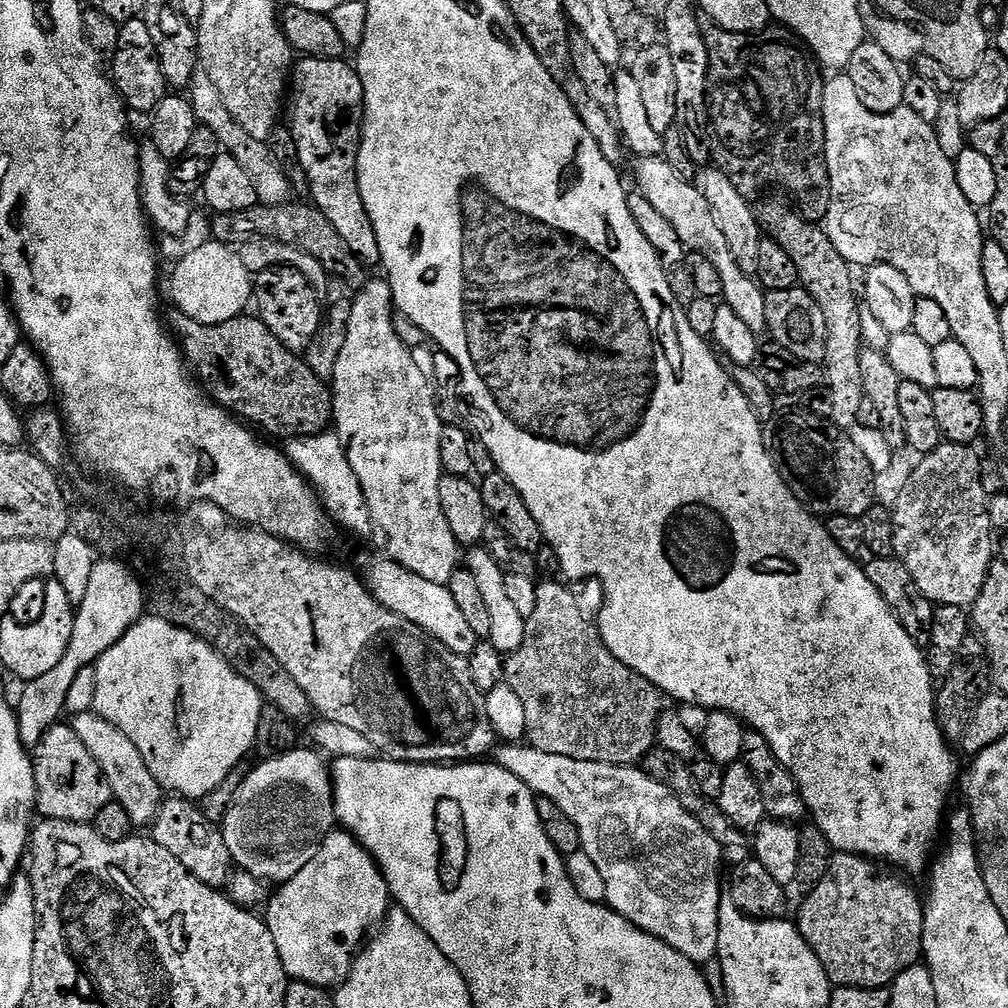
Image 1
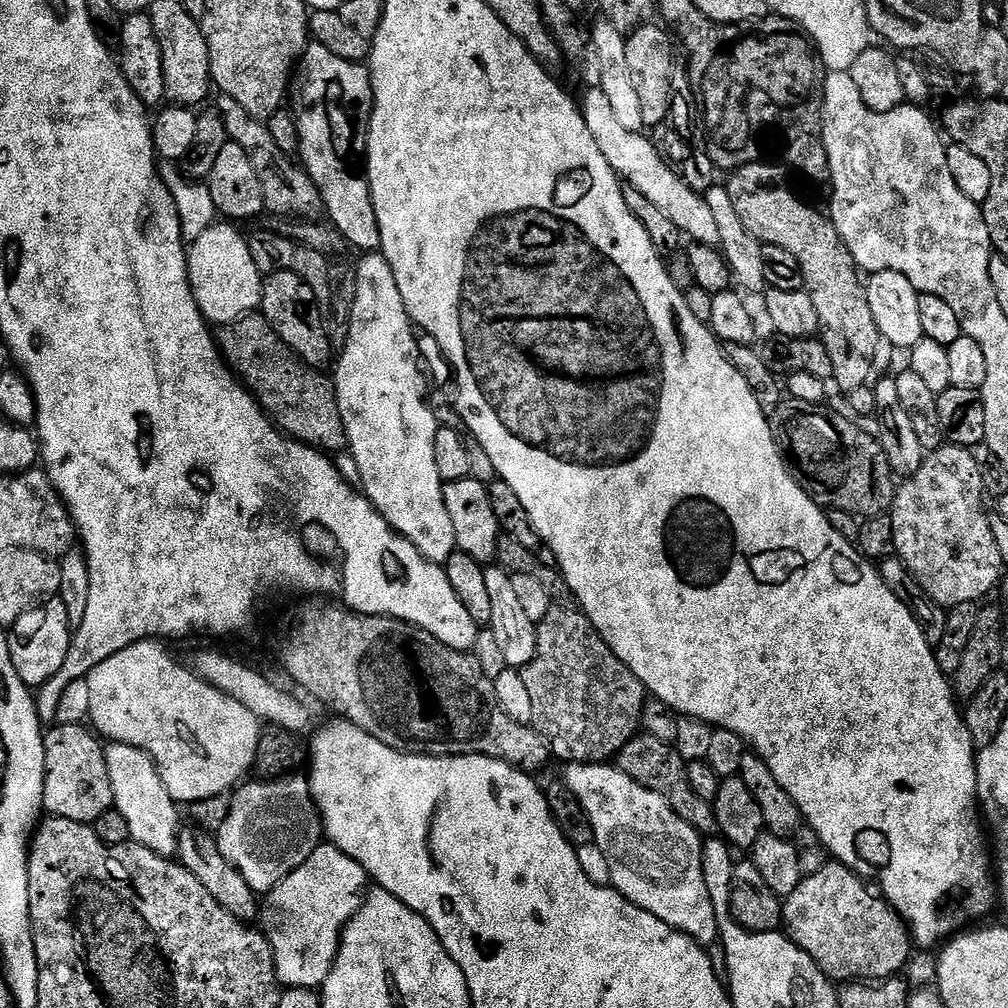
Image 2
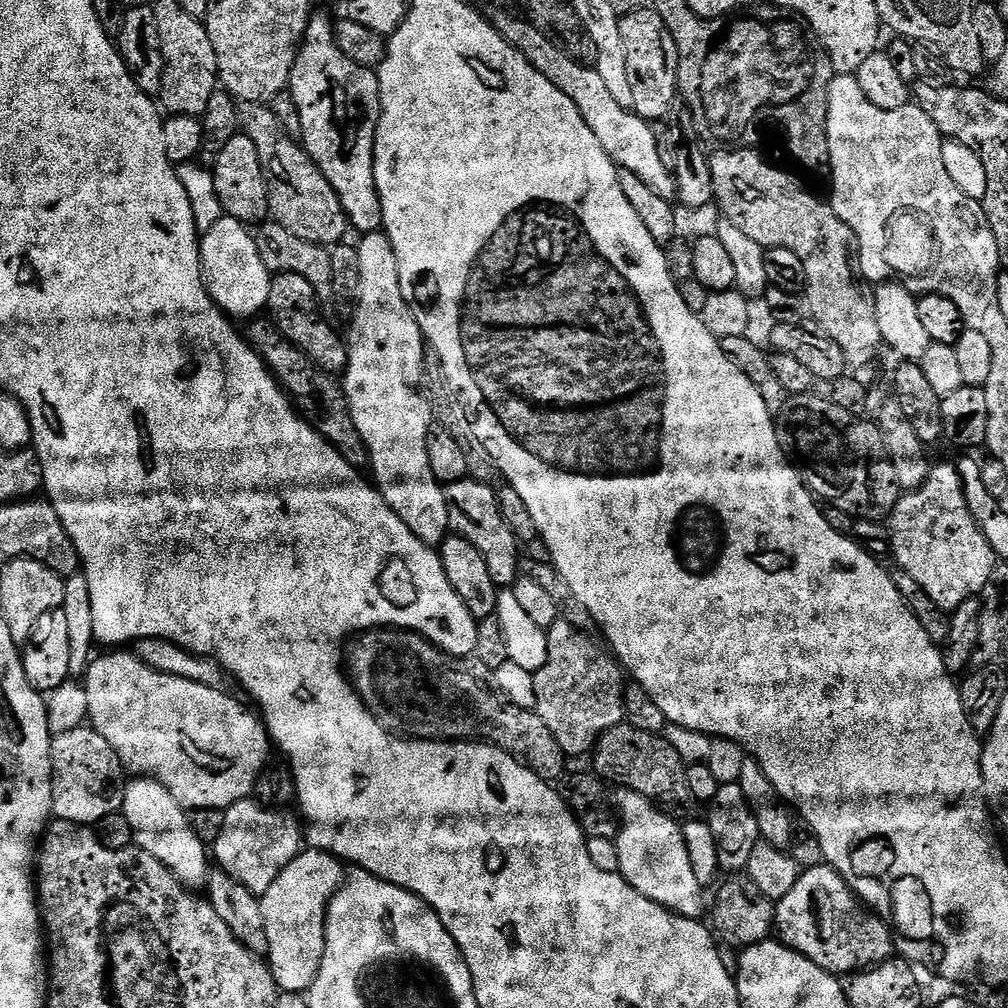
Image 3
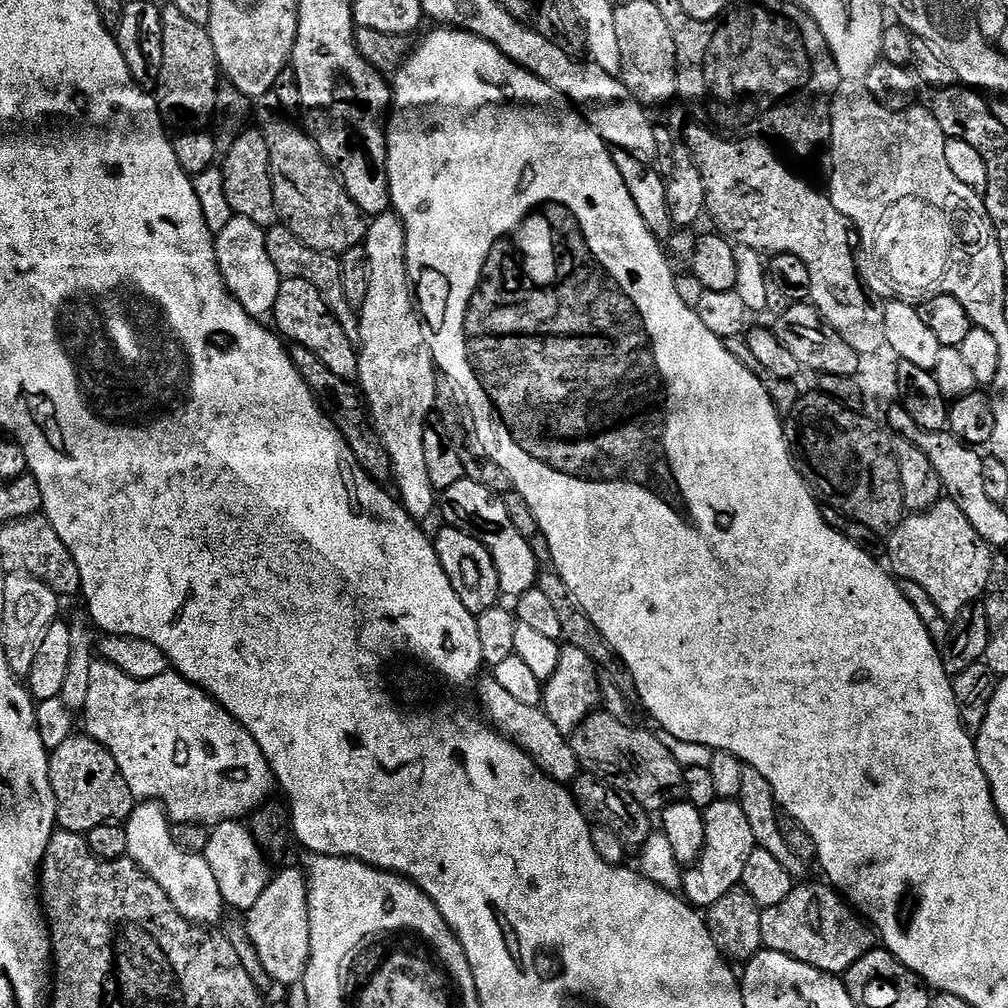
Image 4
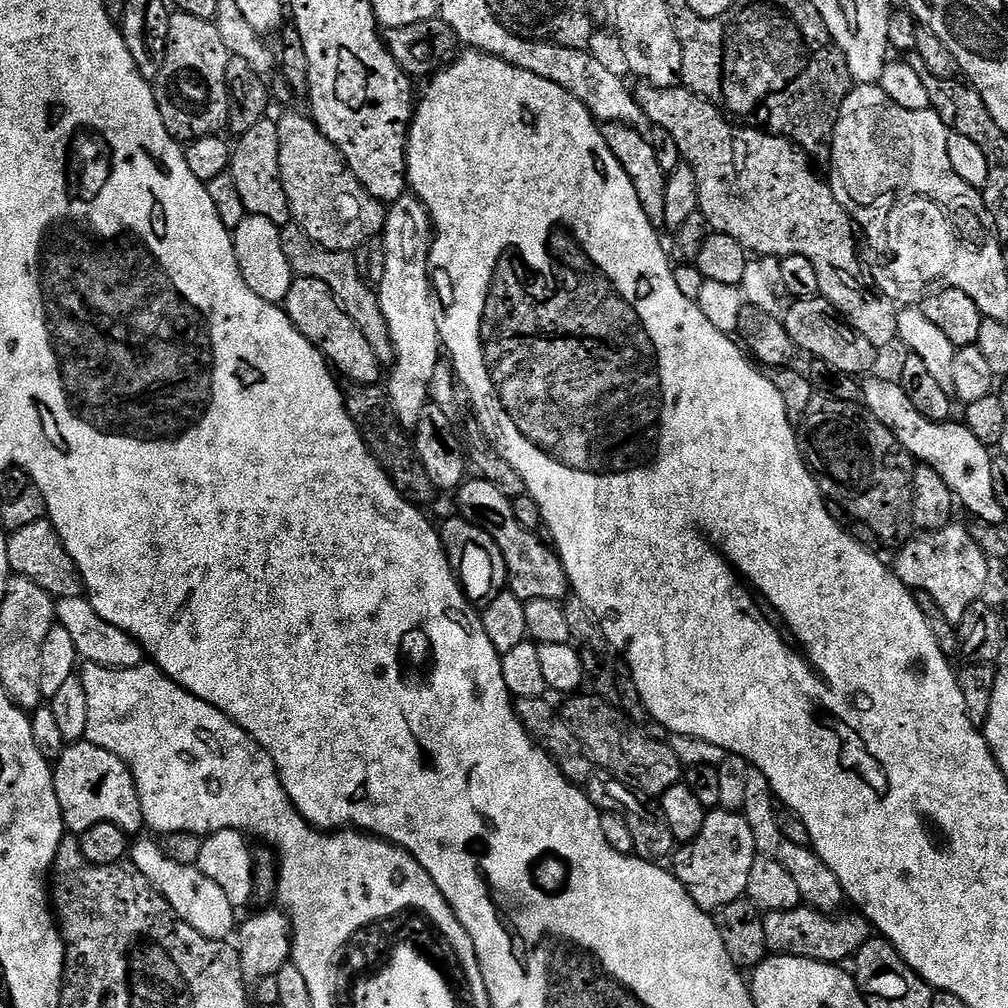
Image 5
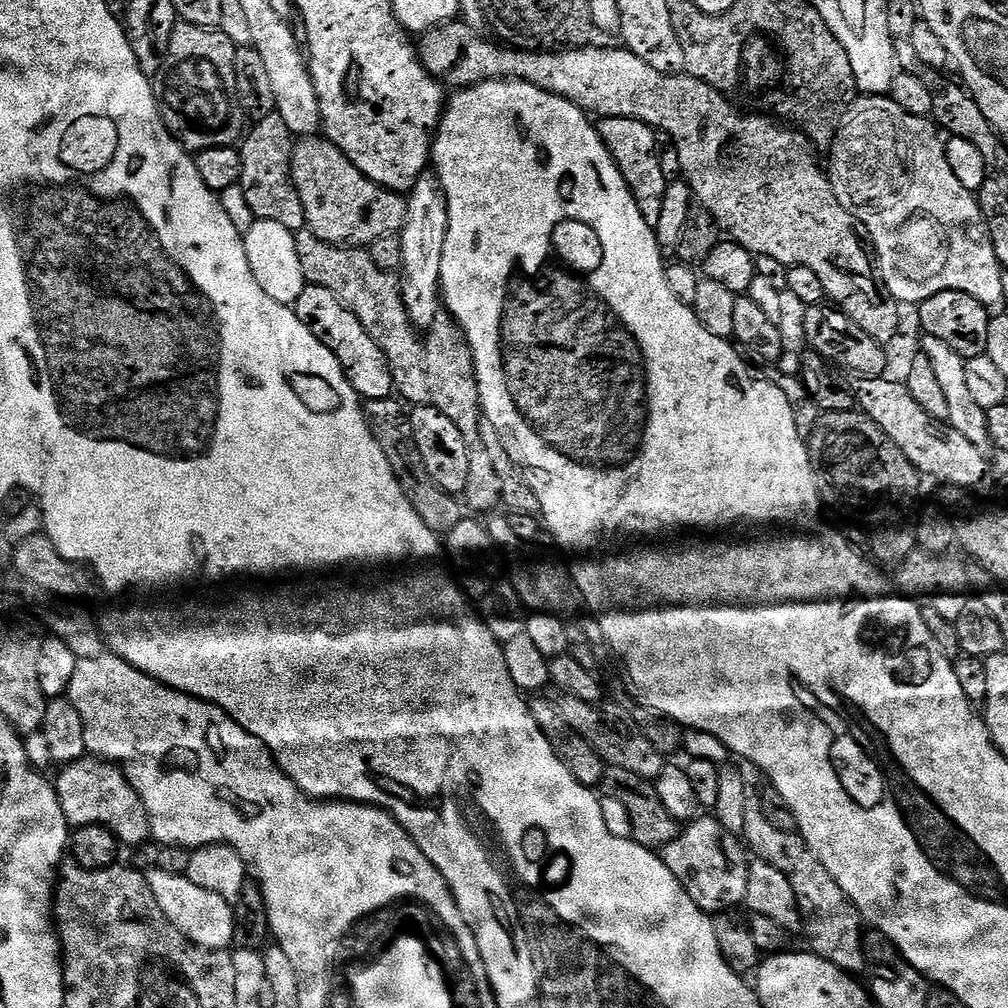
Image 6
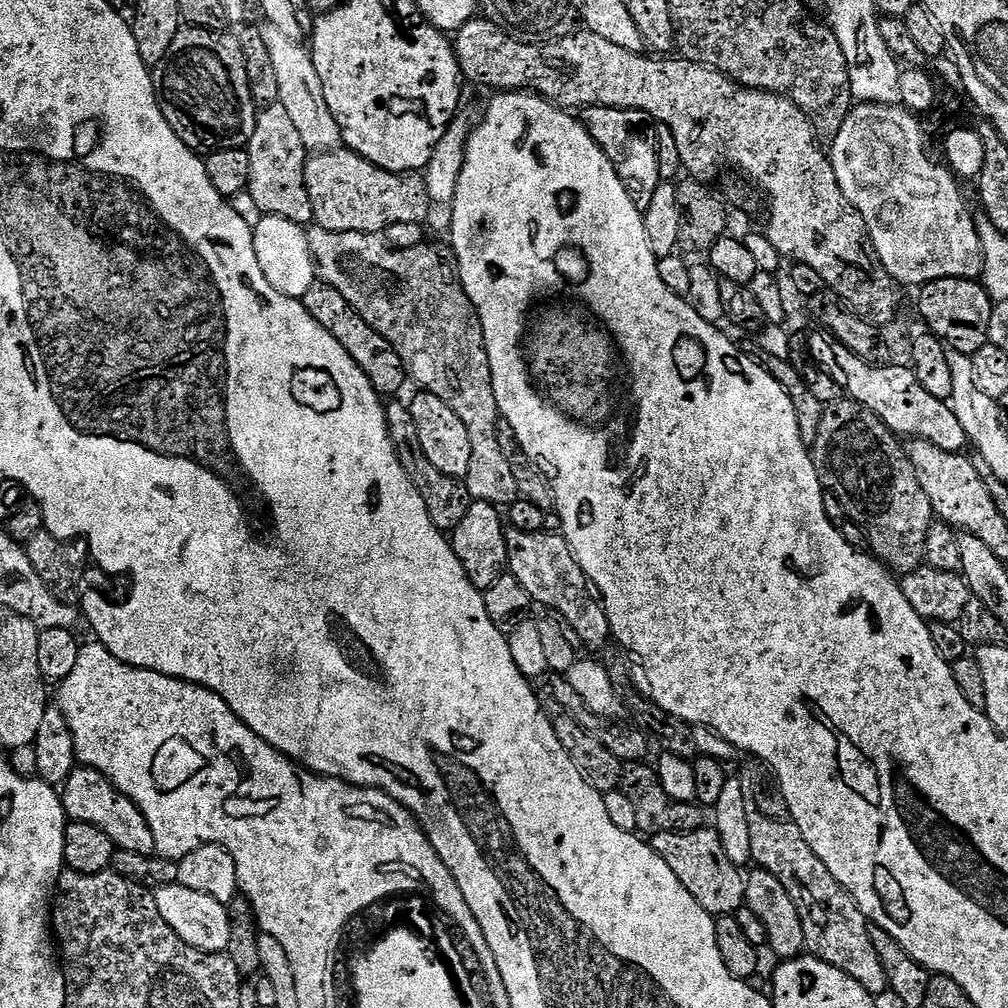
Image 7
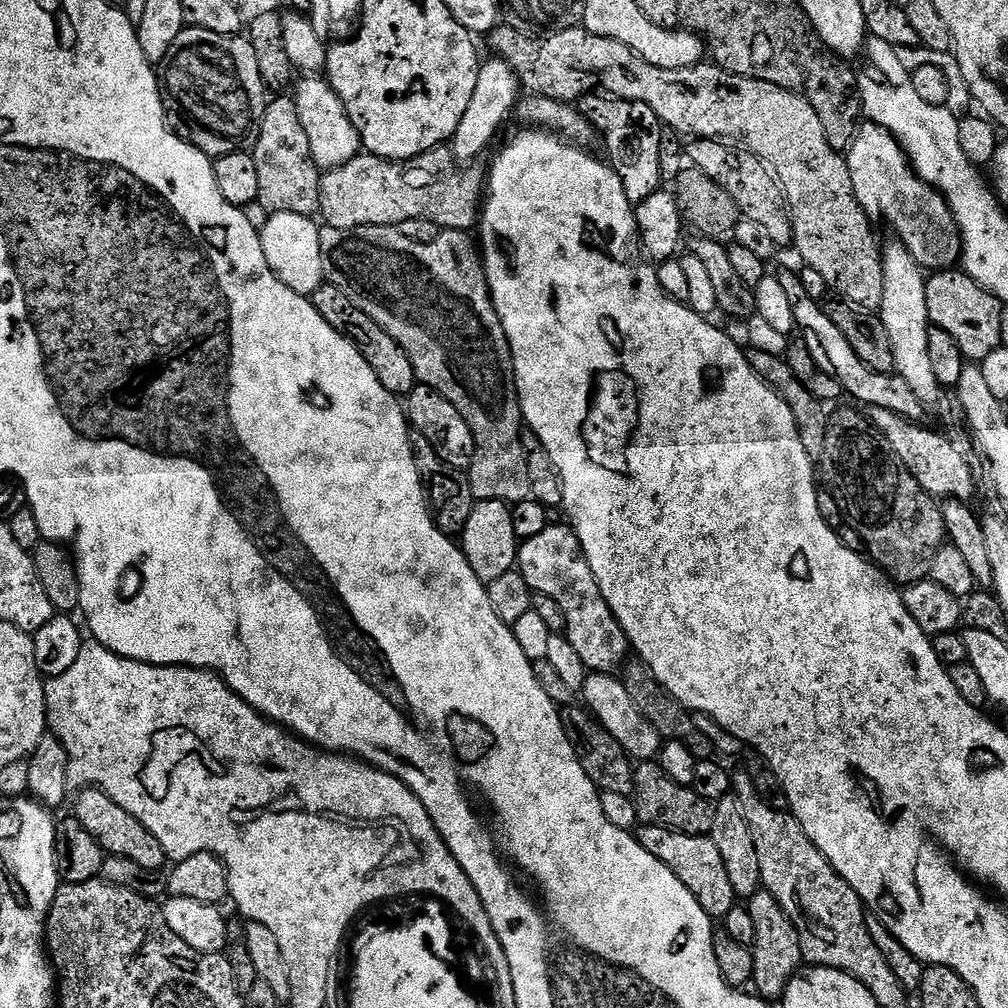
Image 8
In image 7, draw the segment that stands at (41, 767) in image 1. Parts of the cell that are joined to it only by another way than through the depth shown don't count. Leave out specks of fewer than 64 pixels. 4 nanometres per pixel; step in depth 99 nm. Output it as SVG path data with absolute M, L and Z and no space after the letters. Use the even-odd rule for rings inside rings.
M77 767L62 785L64 810L69 821L81 820L102 829L116 843L121 852L150 856L155 853L154 834L140 813L140 807L126 798L101 772L93 768Z

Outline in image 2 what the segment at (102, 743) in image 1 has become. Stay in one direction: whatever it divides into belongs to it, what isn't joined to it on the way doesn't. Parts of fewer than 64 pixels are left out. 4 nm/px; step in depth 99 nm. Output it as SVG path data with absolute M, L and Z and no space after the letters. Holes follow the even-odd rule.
M108 742L103 745L103 750L106 770L110 774L112 803L122 814L122 818L126 818L132 840L154 850L160 856L175 857L180 851L182 812L177 801L166 790L156 763L151 756L129 744Z

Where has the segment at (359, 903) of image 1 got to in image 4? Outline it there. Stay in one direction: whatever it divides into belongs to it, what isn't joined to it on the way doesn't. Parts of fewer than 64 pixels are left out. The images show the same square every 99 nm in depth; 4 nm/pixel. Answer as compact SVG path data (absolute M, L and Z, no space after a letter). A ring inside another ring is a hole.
M285 867L269 879L262 898L254 902L247 912L248 929L246 935L254 942L254 950L266 966L266 974L283 986L301 983L304 971L310 962L310 914L308 913L308 877L303 871Z

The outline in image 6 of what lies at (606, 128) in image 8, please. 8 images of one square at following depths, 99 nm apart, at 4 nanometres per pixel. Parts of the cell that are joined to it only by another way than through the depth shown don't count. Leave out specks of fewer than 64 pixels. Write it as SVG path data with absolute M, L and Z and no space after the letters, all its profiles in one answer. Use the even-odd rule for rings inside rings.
M606 116L599 121L598 131L601 142L612 155L613 162L628 184L638 210L642 210L642 218L646 218L648 224L655 226L658 217L662 215L662 198L670 183L669 177L664 177L664 164L660 161L659 150L656 149L657 129L629 116Z

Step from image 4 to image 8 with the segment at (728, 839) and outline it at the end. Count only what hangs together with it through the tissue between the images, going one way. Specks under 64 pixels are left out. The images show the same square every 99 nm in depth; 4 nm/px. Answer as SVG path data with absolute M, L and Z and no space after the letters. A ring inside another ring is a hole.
M645 824L639 829L638 839L640 845L650 854L654 854L654 858L661 860L674 875L679 876L683 884L694 886L700 905L707 910L709 916L723 918L731 908L737 907L738 897L734 886L730 886L730 878L726 875L726 862L722 862L722 854L718 854L718 846L714 846L711 838L699 841L700 856L692 849L693 841L689 837L669 828ZM699 860L700 869L696 869L692 864L698 863Z

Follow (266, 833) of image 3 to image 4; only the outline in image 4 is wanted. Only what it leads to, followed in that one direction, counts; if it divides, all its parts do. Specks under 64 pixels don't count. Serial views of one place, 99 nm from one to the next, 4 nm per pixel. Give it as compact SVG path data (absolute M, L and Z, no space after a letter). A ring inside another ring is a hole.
M224 820L210 831L210 842L206 842L206 850L202 854L214 873L218 882L218 890L222 890L222 898L229 909L237 908L240 914L247 914L262 898L262 890L266 890L270 879L270 861L260 846L251 827L240 820Z

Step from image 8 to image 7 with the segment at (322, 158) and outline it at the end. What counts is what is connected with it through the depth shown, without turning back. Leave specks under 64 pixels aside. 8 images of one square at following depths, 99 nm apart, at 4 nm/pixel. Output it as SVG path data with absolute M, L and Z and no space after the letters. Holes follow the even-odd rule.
M265 23L260 33L266 42L266 50L270 50L274 75L278 78L278 102L286 106L304 147L312 154L331 152L341 147L340 127L334 114L330 114L330 106L326 106L326 98L322 94L322 78L318 78L318 70L314 70L311 51L305 45L303 48L300 40L290 38L290 34L282 34L282 30L273 24Z

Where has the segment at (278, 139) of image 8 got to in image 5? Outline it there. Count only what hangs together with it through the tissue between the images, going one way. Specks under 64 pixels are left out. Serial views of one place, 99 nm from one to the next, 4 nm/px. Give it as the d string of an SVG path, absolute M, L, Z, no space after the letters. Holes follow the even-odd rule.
M265 118L251 130L246 130L235 141L232 148L231 173L234 186L238 186L238 195L242 198L242 206L249 216L270 218L270 222L278 225L293 223L290 202L286 198L286 190L282 190L282 178L278 170L278 126L276 120Z

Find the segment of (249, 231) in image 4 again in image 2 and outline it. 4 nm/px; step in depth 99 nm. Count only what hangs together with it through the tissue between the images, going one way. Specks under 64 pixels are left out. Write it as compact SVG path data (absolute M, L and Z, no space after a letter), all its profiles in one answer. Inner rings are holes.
M213 222L206 234L191 241L187 249L188 281L205 320L212 326L232 324L238 318L253 315L260 307L262 273L254 266L254 258L250 258L245 233L236 228L239 227L228 222Z

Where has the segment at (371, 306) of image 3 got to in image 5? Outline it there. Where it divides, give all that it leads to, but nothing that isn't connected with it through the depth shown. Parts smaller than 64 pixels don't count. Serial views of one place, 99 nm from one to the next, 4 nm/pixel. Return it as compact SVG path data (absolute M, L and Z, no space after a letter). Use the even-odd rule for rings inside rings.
M405 194L397 198L392 204L387 205L382 233L386 272L382 274L382 282L378 286L380 309L388 327L394 357L394 363L390 368L392 373L389 376L387 373L386 376L386 391L392 410L396 413L396 419L408 430L415 429L418 414L422 414L424 405L429 403L428 387L434 376L434 370L441 367L442 364L440 321L438 319L438 308L434 303L434 285L428 270L428 251L432 249L433 235L432 218L418 197Z

